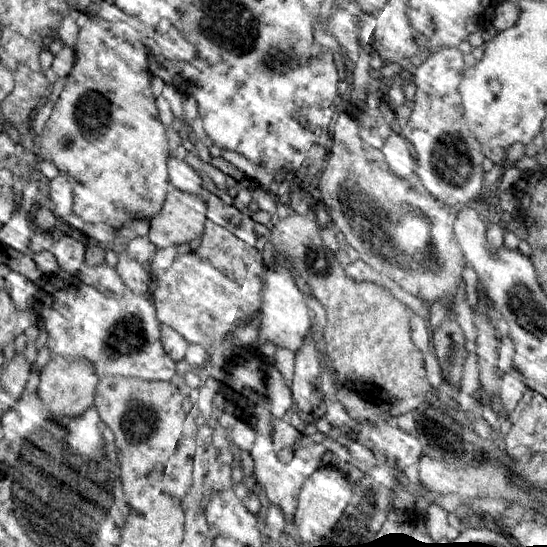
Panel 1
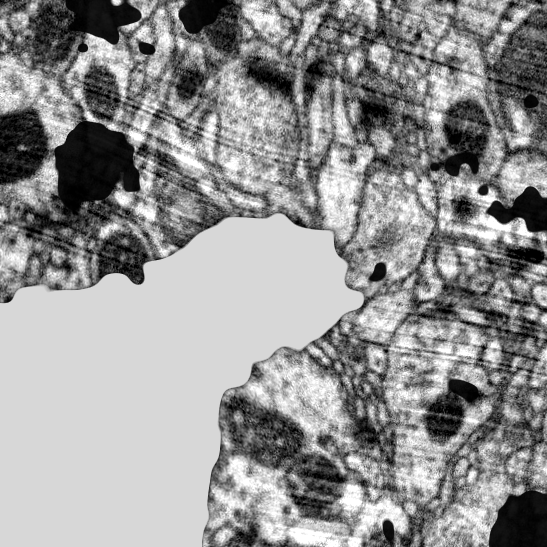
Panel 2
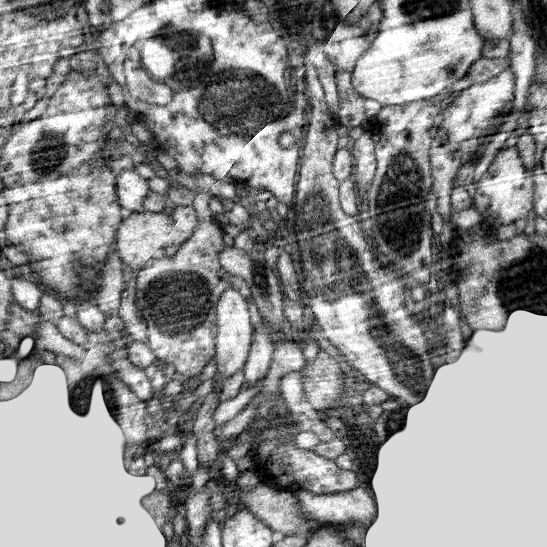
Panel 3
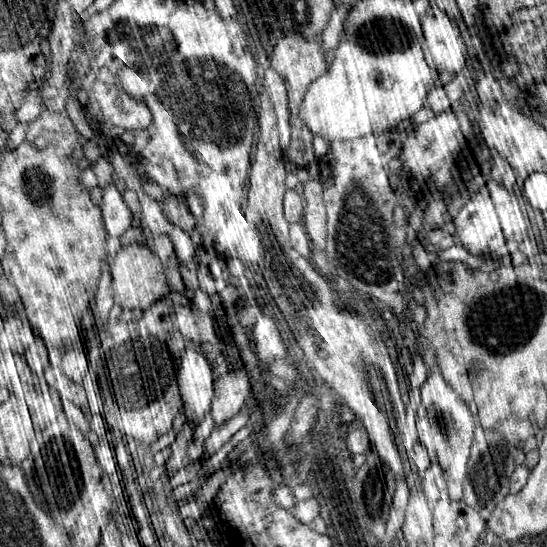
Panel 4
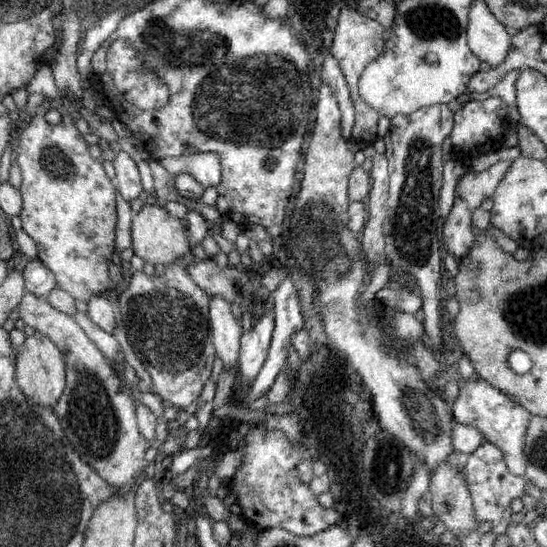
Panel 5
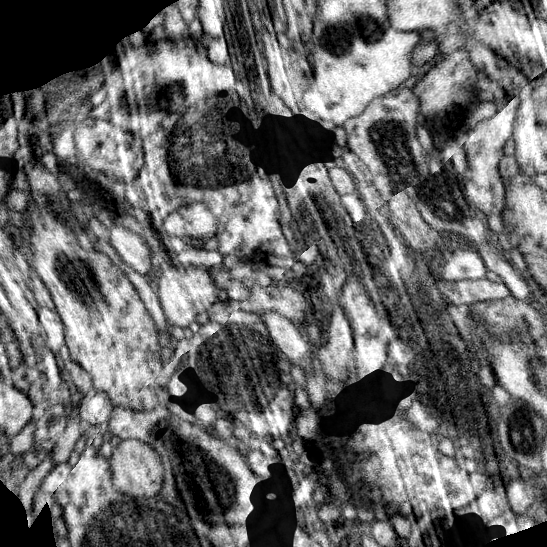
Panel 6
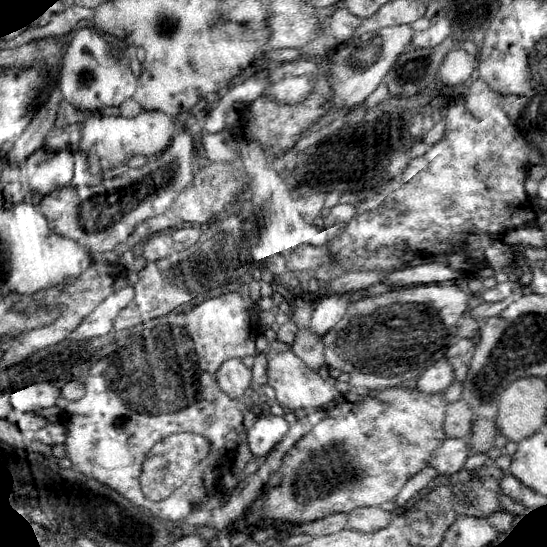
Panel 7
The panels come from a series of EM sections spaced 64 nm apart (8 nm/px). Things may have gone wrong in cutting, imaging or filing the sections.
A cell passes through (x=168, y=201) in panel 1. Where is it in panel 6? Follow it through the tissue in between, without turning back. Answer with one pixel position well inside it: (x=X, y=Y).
(x=184, y=292)

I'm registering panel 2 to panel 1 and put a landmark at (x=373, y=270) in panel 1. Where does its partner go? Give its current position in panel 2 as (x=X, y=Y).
(x=230, y=199)

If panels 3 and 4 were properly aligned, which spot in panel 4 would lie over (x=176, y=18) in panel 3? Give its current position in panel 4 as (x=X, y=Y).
(x=134, y=15)

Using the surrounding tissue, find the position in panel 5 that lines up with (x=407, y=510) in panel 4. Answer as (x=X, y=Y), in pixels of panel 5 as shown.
(x=428, y=470)

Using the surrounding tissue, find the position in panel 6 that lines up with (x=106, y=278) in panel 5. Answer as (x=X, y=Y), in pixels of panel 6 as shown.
(x=155, y=366)

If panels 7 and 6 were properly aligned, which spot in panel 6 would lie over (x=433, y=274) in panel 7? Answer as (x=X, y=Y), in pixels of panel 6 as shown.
(x=303, y=421)

